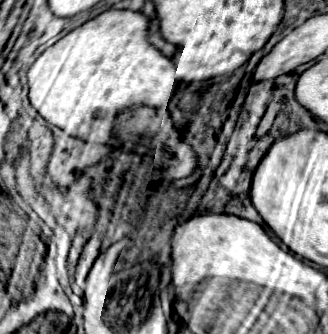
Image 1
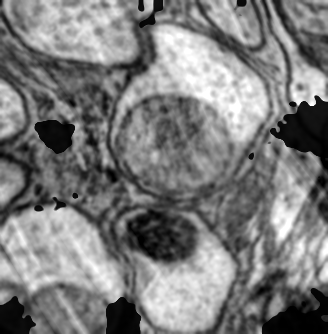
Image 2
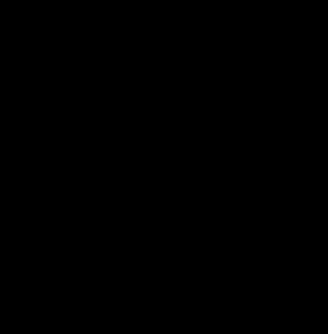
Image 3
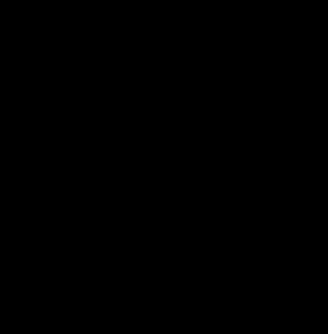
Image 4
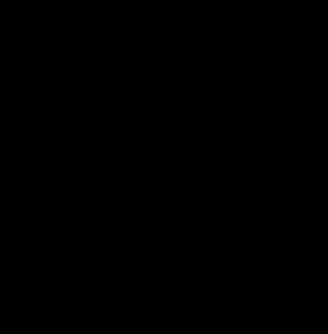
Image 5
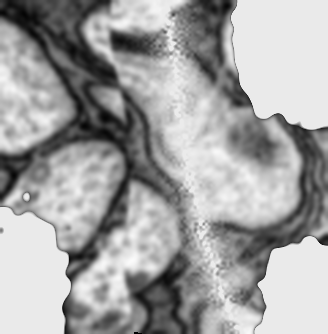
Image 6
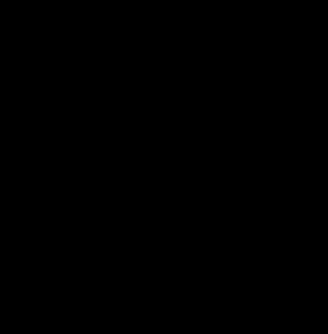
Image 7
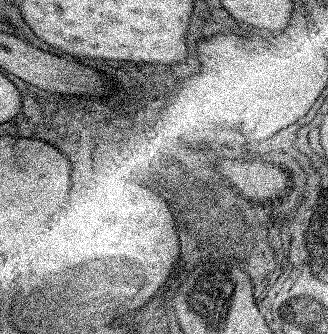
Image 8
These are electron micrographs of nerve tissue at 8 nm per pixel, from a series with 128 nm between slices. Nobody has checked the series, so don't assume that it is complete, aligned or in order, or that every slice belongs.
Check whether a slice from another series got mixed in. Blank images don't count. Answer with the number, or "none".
none

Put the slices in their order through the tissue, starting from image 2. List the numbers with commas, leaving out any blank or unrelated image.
2, 1, 8, 6

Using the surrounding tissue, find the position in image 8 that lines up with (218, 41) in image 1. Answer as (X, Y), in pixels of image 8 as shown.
(93, 30)

